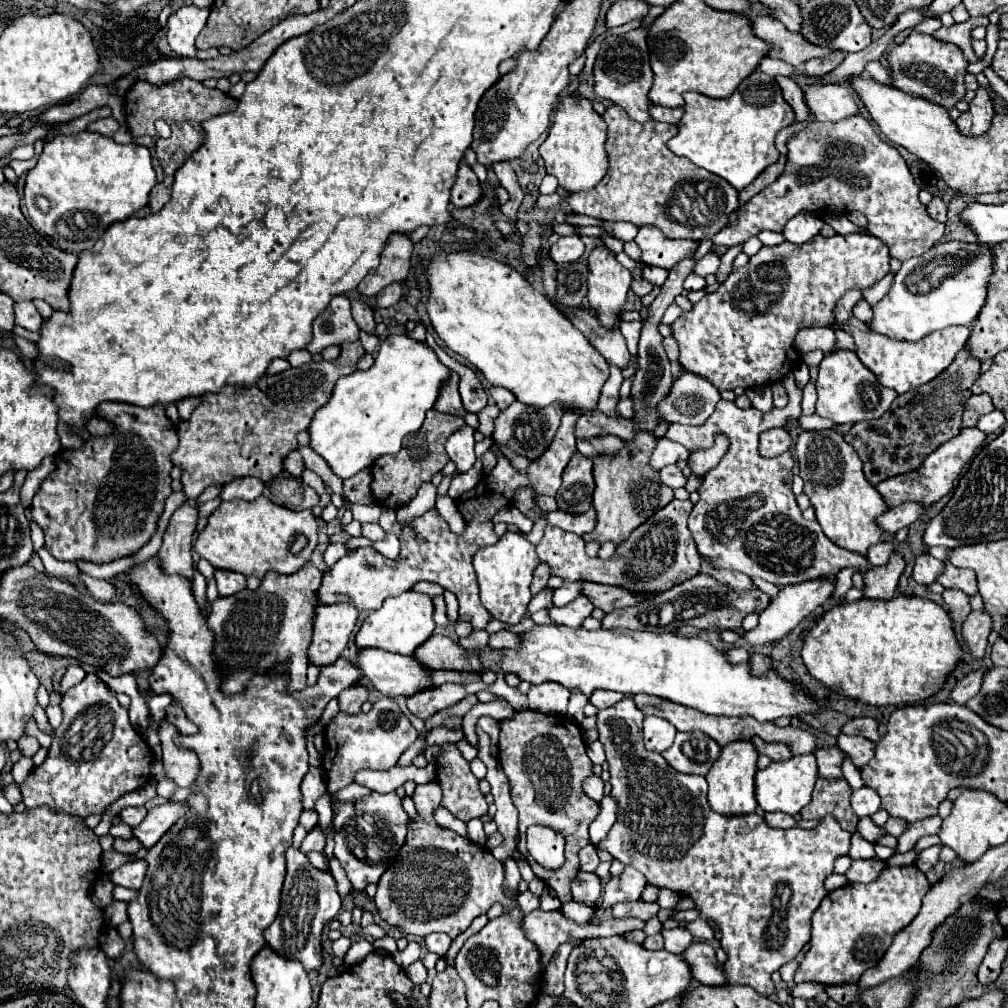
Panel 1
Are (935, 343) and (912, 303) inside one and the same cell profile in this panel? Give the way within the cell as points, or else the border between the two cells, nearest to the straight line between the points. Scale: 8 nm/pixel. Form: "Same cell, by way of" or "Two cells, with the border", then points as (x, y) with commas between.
Two cells, with the border (865, 323), (867, 329), (875, 333), (906, 342), (917, 342), (948, 326), (962, 325), (970, 329)

